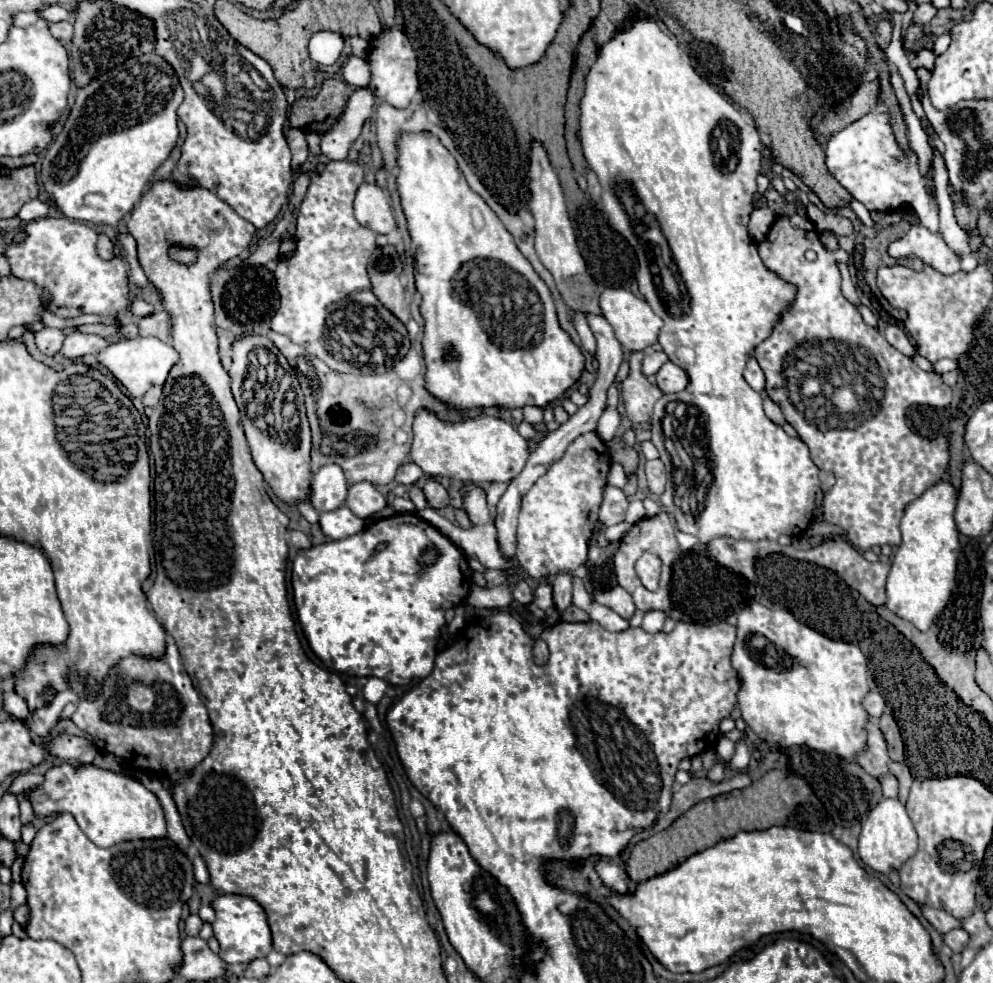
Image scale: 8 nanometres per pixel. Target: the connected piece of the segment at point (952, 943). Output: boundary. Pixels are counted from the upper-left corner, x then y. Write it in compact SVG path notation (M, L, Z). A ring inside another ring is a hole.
M954 928L954 930L950 930L950 932L946 932L942 936L944 944L950 946L952 952L962 952L962 948L968 944L968 938L970 936L968 936L968 932L964 928Z

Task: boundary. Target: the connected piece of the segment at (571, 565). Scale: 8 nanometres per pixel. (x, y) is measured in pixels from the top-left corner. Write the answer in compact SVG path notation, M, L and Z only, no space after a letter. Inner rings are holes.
M596 432L578 436L564 456L524 494L518 516L518 564L536 578L546 580L558 572L572 572L586 562L588 540L598 522L598 508L610 470L610 454Z

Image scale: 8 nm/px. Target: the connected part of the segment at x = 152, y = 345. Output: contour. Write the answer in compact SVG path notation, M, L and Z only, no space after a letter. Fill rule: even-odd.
M136 336L132 340L120 340L120 342L112 342L108 344L98 356L98 362L104 364L126 388L132 396L144 396L146 390L150 386L156 384L164 384L170 368L178 362L178 352L174 350L174 346L162 342L156 336Z

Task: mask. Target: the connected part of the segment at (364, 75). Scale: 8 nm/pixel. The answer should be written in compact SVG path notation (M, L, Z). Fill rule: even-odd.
M350 56L344 66L344 80L350 86L368 86L370 84L370 66L366 60Z

